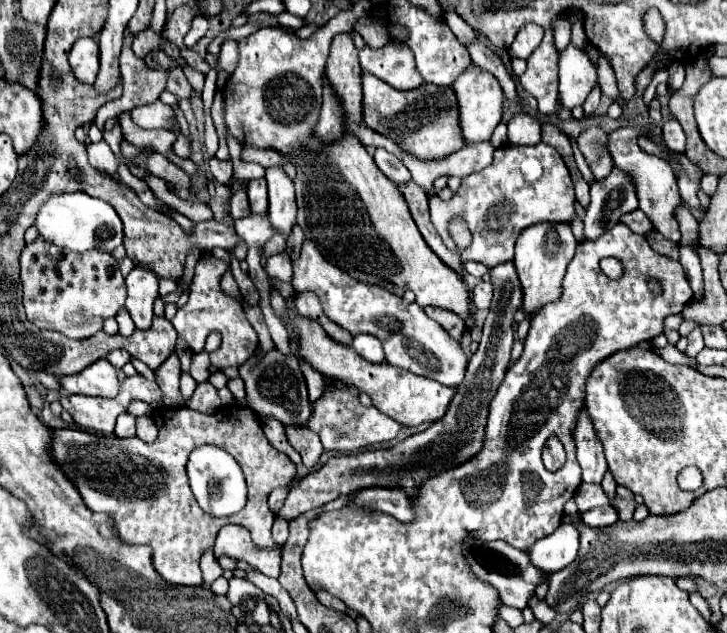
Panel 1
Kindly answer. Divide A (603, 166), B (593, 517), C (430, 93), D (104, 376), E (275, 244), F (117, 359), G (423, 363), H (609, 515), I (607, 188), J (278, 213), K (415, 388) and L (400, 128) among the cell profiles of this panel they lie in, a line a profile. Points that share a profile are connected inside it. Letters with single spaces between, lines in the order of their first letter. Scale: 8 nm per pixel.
A
B H
C L
D
E
F
G
I
J
K

